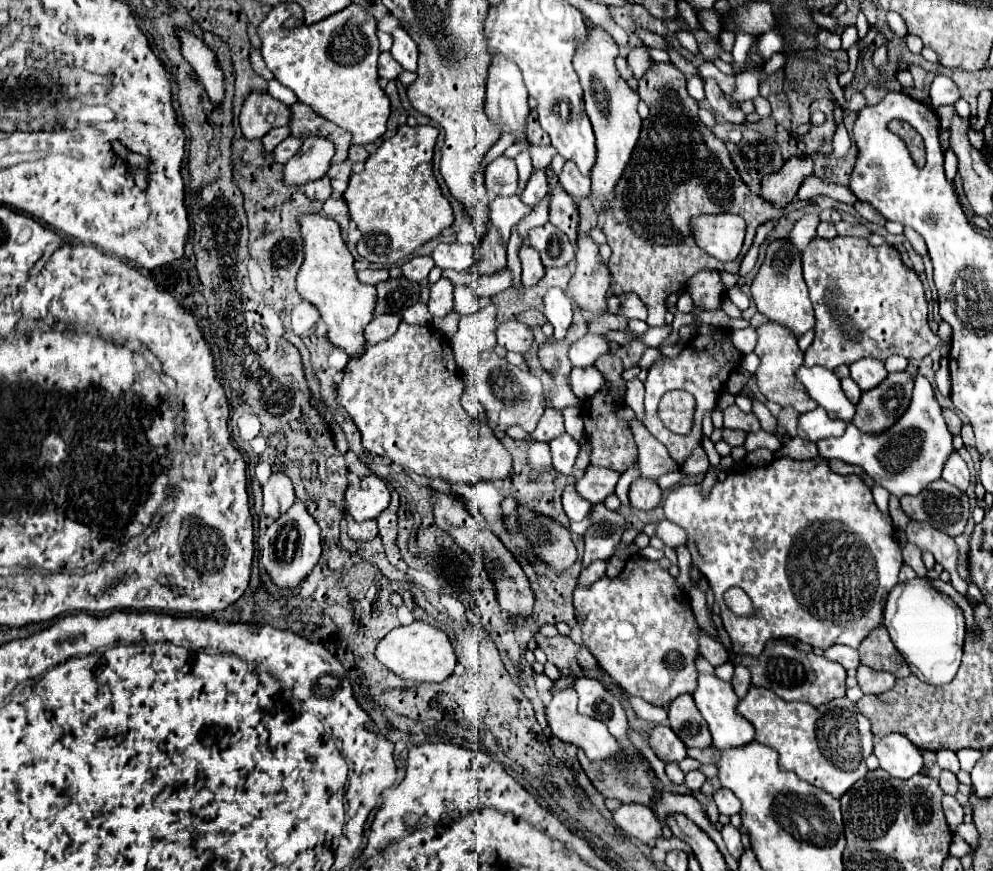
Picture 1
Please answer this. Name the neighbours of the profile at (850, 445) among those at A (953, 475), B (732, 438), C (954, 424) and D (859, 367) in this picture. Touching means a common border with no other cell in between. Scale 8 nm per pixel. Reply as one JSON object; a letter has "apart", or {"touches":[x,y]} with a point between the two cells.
{"A":{"touches":[945,461]},"B":"apart","C":{"touches":[946,423]},"D":"apart"}

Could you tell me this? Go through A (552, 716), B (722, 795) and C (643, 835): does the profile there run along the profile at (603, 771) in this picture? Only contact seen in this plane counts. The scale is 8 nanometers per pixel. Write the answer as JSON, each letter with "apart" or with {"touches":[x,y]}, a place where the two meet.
{"A":{"touches":[598,758]},"B":"apart","C":{"touches":[639,803]}}

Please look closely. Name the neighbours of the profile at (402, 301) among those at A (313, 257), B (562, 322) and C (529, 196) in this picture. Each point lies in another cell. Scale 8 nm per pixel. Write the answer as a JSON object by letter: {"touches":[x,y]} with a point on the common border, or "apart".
{"A":{"touches":[376,301]},"B":"apart","C":"apart"}

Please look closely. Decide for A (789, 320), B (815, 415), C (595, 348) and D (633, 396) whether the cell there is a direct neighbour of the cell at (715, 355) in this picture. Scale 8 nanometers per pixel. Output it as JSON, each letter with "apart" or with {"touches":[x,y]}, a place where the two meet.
{"A":"apart","B":"apart","C":"apart","D":{"touches":[643,401]}}

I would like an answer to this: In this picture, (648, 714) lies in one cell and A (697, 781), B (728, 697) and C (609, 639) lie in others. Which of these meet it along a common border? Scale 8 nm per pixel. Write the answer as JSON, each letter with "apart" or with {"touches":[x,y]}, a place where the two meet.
{"A":"apart","B":"apart","C":{"touches":[648,701]}}

